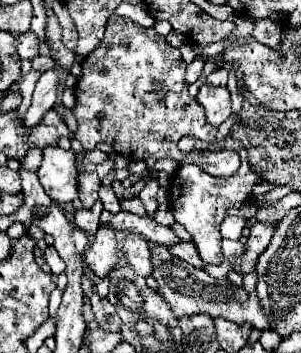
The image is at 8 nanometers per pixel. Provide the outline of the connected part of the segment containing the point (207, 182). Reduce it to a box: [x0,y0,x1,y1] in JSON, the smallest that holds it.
[170,135,262,265]

